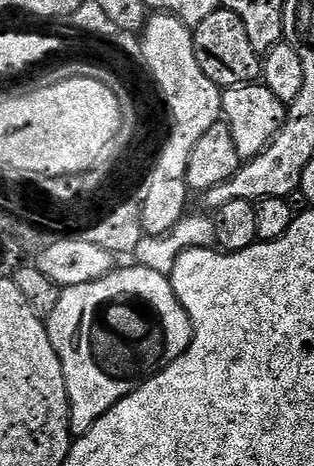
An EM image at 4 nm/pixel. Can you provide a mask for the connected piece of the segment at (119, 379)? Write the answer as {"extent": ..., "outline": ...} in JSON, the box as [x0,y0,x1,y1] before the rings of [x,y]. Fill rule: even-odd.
{"extent":[45,265,194,436],"outline":[[[129,265],[123,270],[122,267],[116,268],[100,280],[65,287],[56,309],[45,319],[52,348],[56,348],[56,356],[64,372],[70,405],[70,433],[74,436],[86,434],[88,428],[92,428],[92,424],[104,416],[104,412],[124,400],[124,396],[148,381],[152,375],[172,364],[172,360],[185,352],[194,335],[194,325],[190,323],[188,312],[184,312],[180,300],[176,300],[169,277],[152,272],[152,268]]]}

